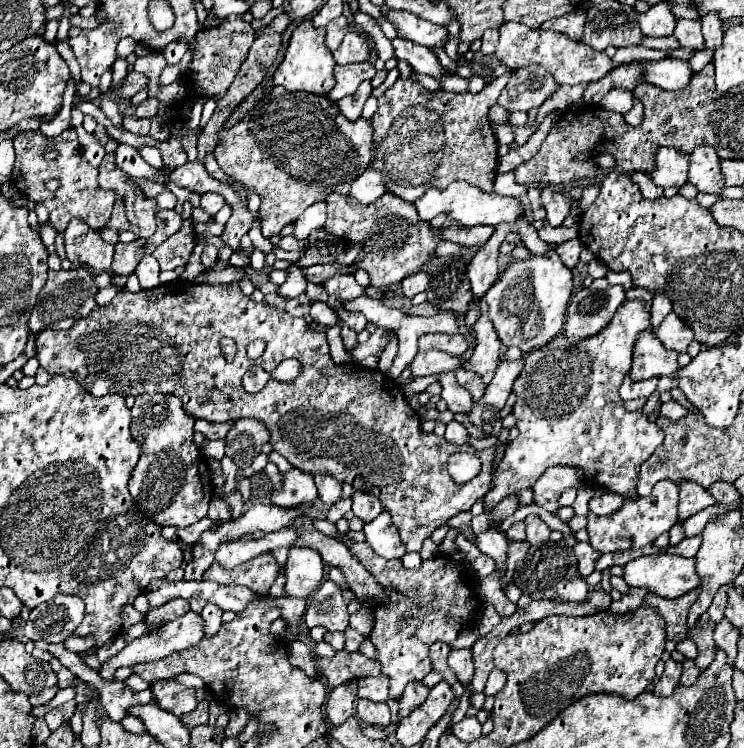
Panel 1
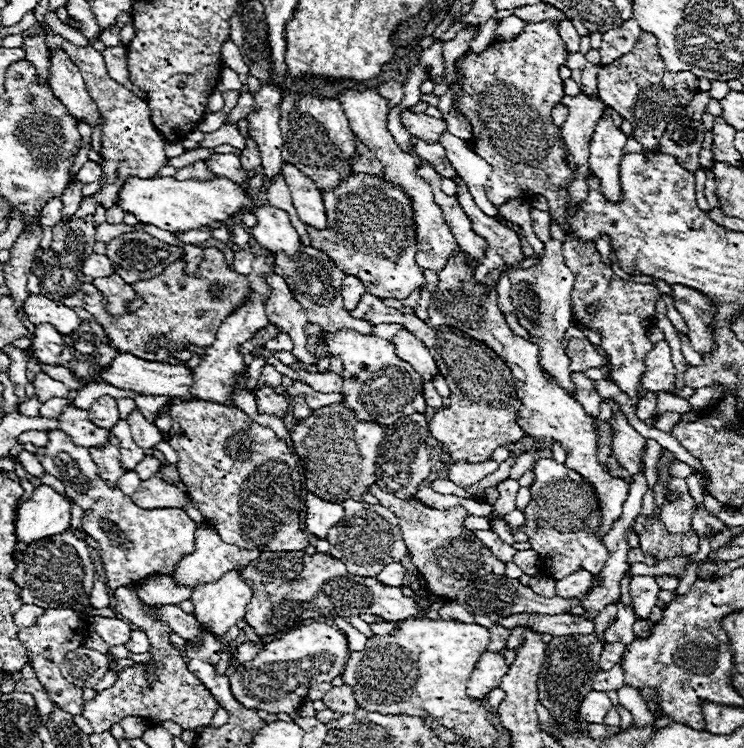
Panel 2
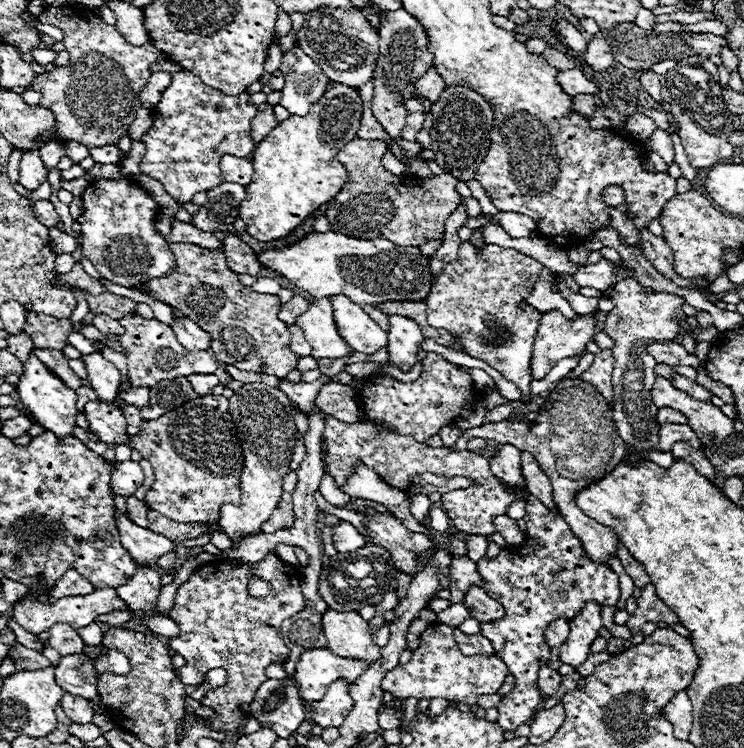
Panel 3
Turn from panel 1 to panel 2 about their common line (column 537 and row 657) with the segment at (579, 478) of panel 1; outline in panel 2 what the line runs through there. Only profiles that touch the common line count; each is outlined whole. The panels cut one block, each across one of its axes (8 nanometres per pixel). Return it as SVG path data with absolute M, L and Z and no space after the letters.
M484 652L470 676L468 694L472 698L488 698L488 694L500 686L500 680L506 672L508 666L502 652Z

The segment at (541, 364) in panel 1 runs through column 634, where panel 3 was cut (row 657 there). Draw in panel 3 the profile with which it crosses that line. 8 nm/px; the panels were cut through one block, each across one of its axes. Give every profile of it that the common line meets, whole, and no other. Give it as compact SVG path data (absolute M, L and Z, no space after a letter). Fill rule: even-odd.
M430 624L422 636L420 636L420 646L412 654L408 664L400 664L394 670L386 674L382 680L382 688L398 698L444 698L448 702L462 702L462 704L476 704L476 698L482 694L496 694L496 690L502 686L502 680L508 676L506 664L498 656L464 656L454 638L452 638L452 628L446 624ZM318 648L312 652L304 652L304 656L296 664L294 680L300 686L300 696L304 702L312 704L322 700L326 688L338 680L344 678L348 684L352 684L362 672L366 672L368 662L364 660L350 660L334 656L328 648Z

